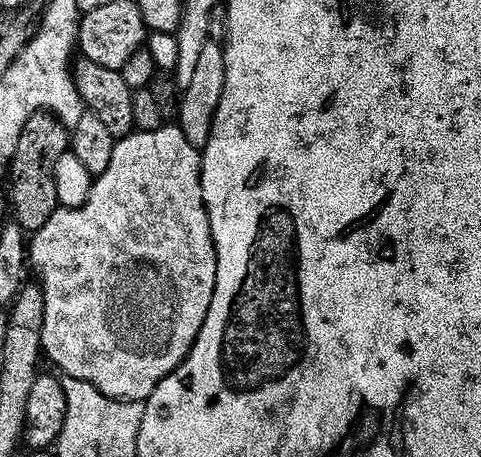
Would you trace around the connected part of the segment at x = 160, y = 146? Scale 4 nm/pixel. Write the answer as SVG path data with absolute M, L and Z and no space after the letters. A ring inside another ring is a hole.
M166 124L161 130L133 132L127 138L117 141L114 156L110 156L110 168L102 172L92 183L92 191L77 210L58 208L41 230L35 231L30 242L30 266L40 273L39 285L44 292L46 308L46 324L42 328L44 354L57 366L61 375L77 378L98 388L107 398L118 398L125 402L148 401L149 396L158 388L166 376L170 376L188 359L188 353L194 348L198 336L202 332L202 324L206 324L206 316L210 312L210 304L214 300L216 287L216 245L212 239L212 229L208 219L208 210L204 206L202 184L200 183L200 163L202 154L197 147L186 140L179 125Z

